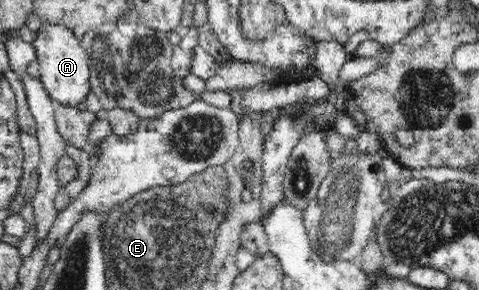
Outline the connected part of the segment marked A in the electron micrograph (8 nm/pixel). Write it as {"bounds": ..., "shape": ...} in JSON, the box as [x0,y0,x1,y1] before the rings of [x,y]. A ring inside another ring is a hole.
{"bounds":[32,24,91,107],"shape":[[[44,24],[35,34],[32,45],[37,51],[37,61],[40,66],[39,81],[49,92],[50,99],[55,104],[76,107],[88,98],[91,92],[89,56],[82,47],[80,38],[77,38],[69,28],[53,24]]]}

